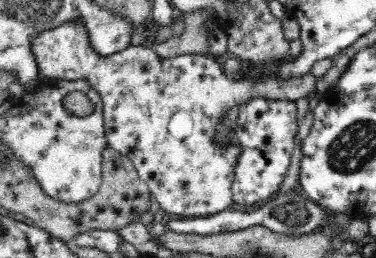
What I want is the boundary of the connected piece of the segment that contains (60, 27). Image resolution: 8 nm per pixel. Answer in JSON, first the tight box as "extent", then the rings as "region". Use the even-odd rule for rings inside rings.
{"extent":[31,16,318,218],"region":[[[71,16],[65,22],[31,34],[31,57],[35,61],[35,76],[77,80],[86,78],[101,95],[104,102],[106,139],[108,146],[122,155],[127,155],[139,176],[151,191],[157,206],[169,214],[199,218],[219,214],[234,204],[236,168],[242,146],[236,142],[236,128],[230,126],[230,114],[252,98],[270,101],[295,101],[317,96],[318,78],[311,72],[295,76],[263,75],[258,77],[231,76],[223,70],[223,64],[213,55],[205,53],[181,53],[175,56],[161,56],[155,47],[129,45],[119,52],[101,56],[91,45],[85,18]],[[221,130],[229,136],[220,136]]]}

